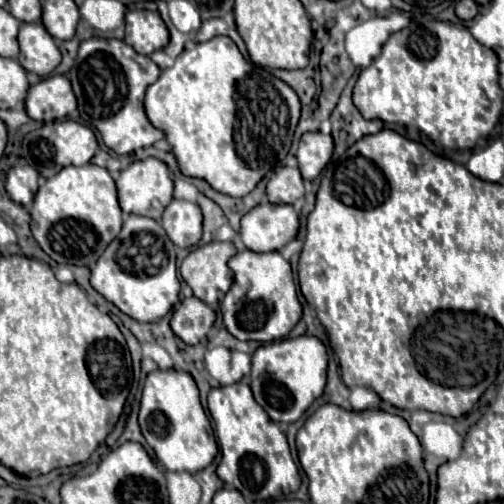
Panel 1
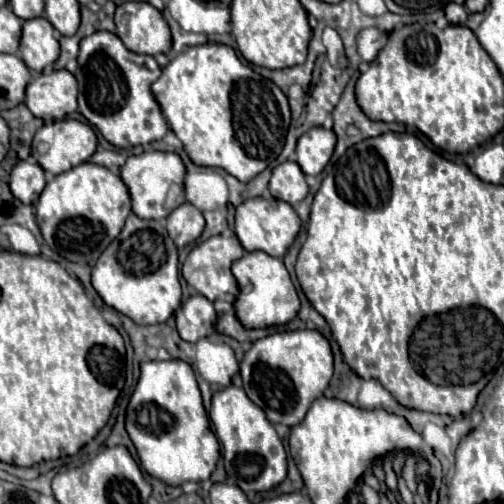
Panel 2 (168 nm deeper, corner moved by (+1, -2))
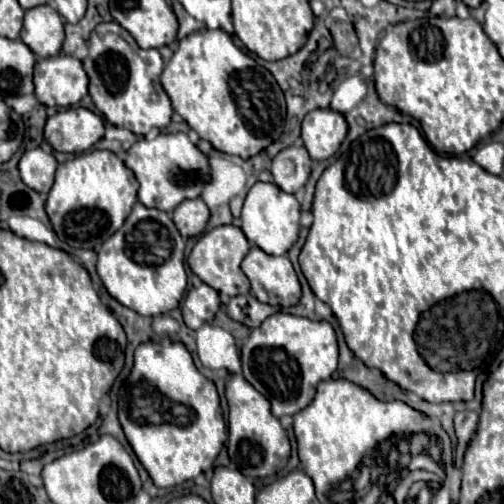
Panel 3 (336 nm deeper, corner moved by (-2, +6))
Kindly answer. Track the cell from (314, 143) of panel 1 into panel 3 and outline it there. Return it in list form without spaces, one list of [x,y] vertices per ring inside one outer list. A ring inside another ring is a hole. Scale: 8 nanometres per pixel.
[[[317,108],[305,116],[301,138],[313,160],[325,160],[339,150],[347,130],[349,124],[341,112],[331,108]]]

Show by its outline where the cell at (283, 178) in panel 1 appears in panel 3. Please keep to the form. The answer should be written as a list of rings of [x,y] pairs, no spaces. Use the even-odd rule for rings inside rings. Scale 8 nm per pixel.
[[[289,146],[281,150],[273,158],[271,172],[273,172],[275,184],[283,192],[295,194],[297,190],[301,190],[307,184],[309,172],[311,172],[311,158],[305,152],[305,146]]]

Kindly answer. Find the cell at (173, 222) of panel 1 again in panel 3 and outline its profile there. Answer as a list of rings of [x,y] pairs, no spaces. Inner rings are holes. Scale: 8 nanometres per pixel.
[[[201,198],[195,200],[183,200],[173,214],[175,226],[179,228],[183,238],[189,236],[199,236],[209,220],[209,208],[205,206],[205,202]]]

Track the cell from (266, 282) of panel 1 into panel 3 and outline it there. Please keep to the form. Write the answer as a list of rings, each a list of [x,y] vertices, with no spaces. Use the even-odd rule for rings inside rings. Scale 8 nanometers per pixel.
[[[253,246],[241,264],[259,302],[271,306],[293,306],[301,298],[301,286],[287,256],[265,254]]]

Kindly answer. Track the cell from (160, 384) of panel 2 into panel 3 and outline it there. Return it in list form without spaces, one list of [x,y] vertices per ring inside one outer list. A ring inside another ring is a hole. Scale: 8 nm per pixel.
[[[181,342],[139,344],[127,390],[119,402],[121,428],[159,488],[171,488],[207,472],[227,440],[217,388],[195,368],[189,350]]]

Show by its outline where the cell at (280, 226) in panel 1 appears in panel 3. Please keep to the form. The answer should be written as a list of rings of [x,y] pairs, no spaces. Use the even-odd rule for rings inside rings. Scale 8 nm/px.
[[[257,182],[245,198],[243,210],[241,210],[241,220],[243,226],[241,230],[245,232],[249,242],[255,242],[263,252],[267,254],[287,254],[287,250],[297,242],[299,236],[299,202],[293,194],[281,192],[277,184],[267,184],[267,182]]]

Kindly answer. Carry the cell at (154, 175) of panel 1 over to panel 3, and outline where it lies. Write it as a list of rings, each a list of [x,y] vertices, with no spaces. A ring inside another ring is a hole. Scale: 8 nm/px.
[[[183,132],[159,134],[153,140],[141,138],[129,150],[125,164],[133,170],[139,182],[139,202],[147,208],[157,208],[169,212],[177,208],[187,198],[199,198],[203,186],[211,180],[209,158],[203,154]]]

